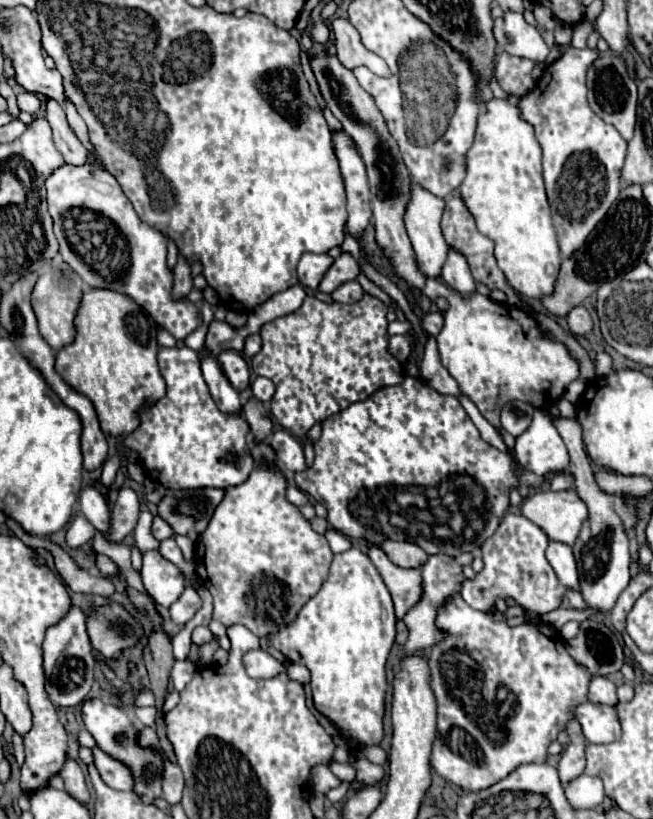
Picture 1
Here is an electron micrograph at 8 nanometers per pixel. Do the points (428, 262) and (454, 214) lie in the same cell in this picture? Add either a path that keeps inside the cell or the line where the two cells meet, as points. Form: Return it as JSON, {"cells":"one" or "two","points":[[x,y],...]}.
{"cells":"two","points":[[446,198],[445,212],[443,213],[443,218],[441,221],[441,229],[443,235],[445,236],[445,241],[447,241],[447,243],[450,246]]}

